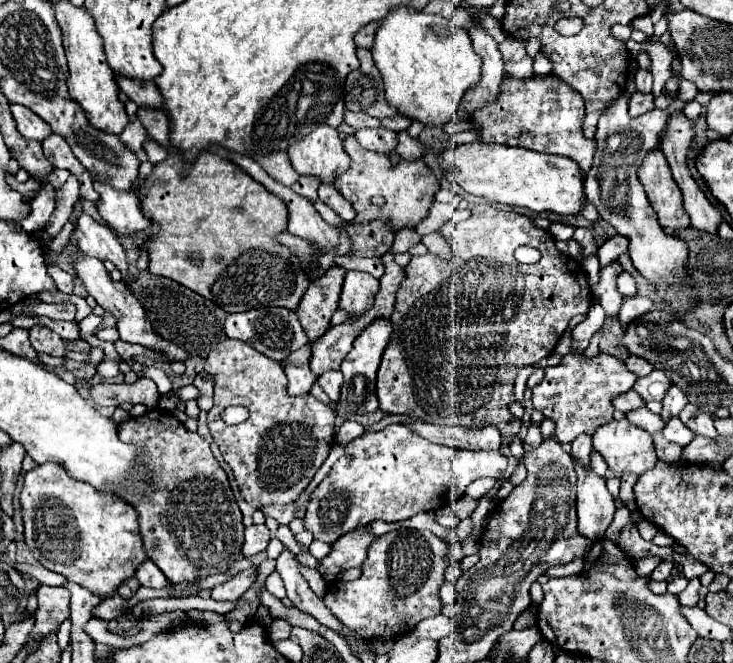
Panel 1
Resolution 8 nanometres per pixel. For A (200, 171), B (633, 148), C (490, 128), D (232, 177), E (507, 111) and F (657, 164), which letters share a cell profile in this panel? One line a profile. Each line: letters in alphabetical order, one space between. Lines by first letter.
A D
B
C E
F

